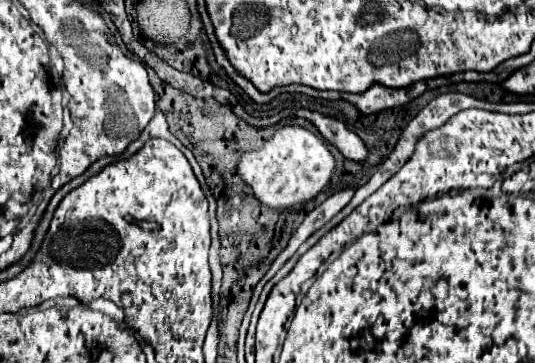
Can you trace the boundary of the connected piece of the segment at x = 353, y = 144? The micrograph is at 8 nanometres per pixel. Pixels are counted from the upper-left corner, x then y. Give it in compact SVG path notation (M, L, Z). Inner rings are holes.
M302 111L302 117L310 119L316 129L322 133L322 137L334 145L346 159L352 159L352 161L362 161L366 155L368 155L368 149L364 145L364 141L352 133L340 119L330 119L330 117L324 117L322 113L316 113L316 111Z

